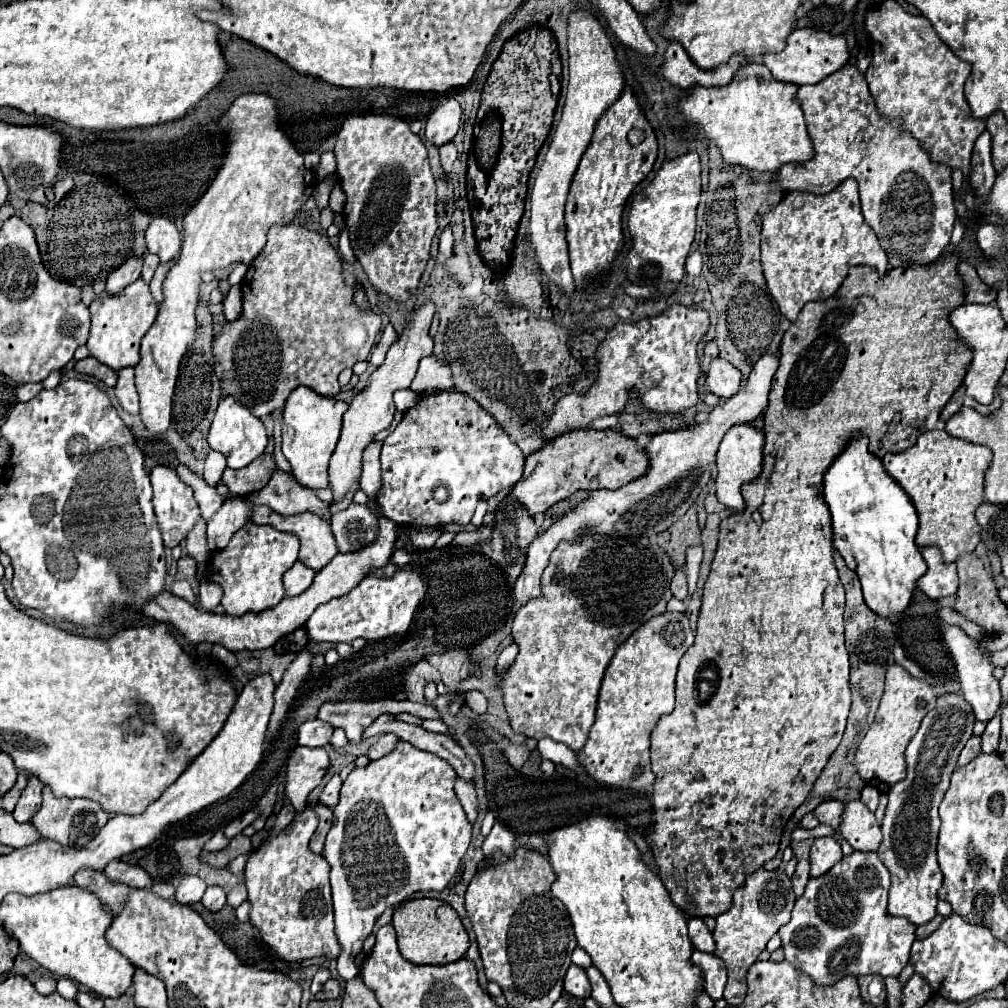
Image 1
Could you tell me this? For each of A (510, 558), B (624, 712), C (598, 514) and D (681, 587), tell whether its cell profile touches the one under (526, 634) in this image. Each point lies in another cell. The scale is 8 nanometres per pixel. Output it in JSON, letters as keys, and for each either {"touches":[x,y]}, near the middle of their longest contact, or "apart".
{"A":"apart","B":{"touches":[605,671]},"C":{"touches":[545,568]},"D":{"touches":[670,582]}}

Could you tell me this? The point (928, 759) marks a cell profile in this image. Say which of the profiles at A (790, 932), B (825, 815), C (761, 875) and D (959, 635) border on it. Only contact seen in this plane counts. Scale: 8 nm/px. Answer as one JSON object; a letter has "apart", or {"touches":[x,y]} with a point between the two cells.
{"A":{"touches":[888,893]},"B":"apart","C":"apart","D":{"touches":[969,705]}}

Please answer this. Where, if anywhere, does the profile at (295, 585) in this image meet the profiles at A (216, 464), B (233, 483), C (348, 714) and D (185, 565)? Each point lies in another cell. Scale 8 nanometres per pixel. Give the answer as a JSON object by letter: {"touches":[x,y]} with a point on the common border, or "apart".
{"A":"apart","B":"apart","C":"apart","D":"apart"}

